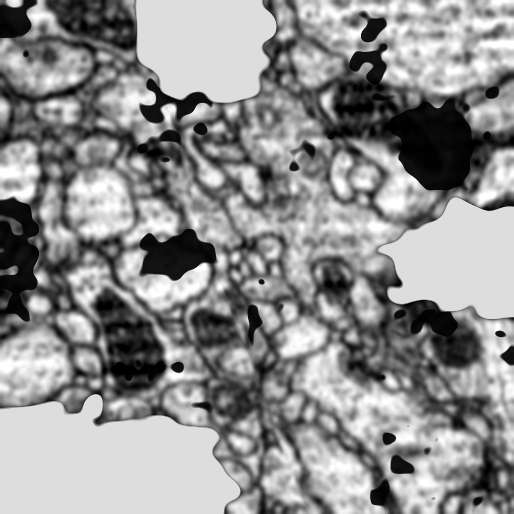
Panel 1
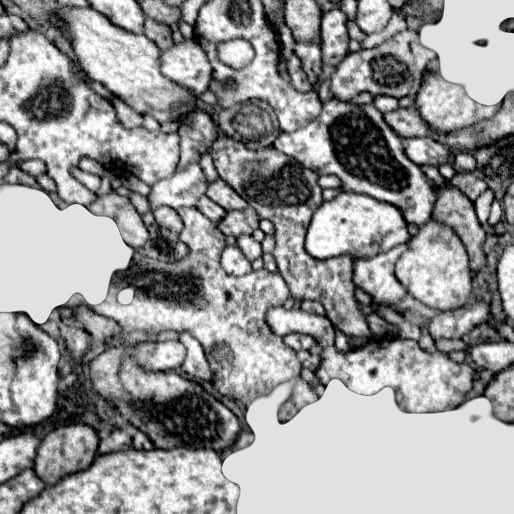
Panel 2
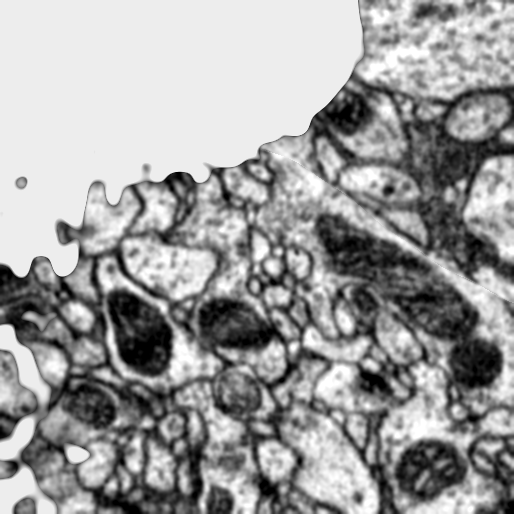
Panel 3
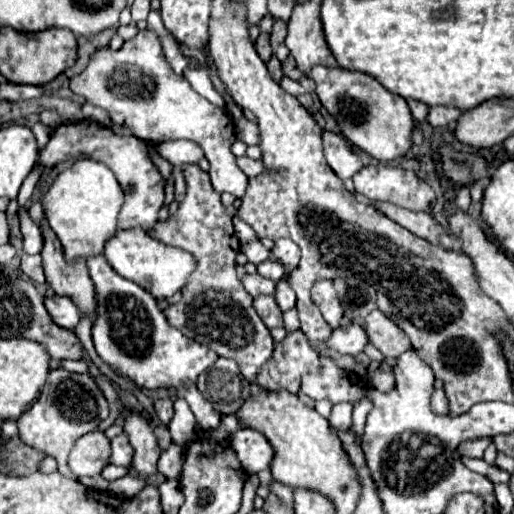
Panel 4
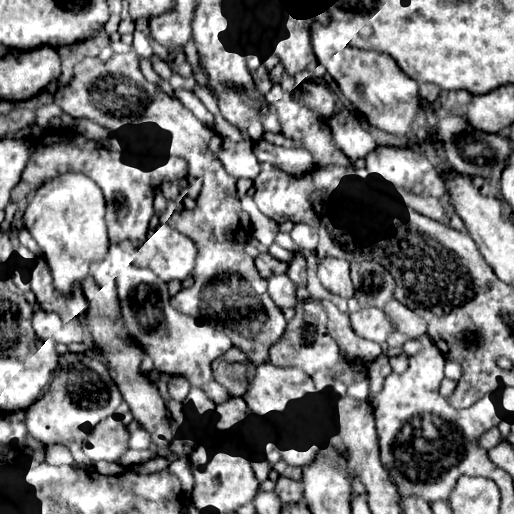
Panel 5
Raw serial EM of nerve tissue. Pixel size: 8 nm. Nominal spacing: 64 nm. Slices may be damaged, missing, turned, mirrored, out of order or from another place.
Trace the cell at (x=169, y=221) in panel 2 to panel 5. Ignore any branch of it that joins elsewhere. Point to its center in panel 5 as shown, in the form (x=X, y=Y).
(x=333, y=274)

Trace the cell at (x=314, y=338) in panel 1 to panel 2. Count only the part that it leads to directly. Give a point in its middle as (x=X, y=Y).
(x=186, y=187)

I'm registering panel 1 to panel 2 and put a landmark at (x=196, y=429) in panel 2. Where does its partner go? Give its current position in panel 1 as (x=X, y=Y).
(x=357, y=95)

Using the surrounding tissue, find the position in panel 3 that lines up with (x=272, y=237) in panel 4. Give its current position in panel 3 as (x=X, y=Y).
(x=286, y=243)

